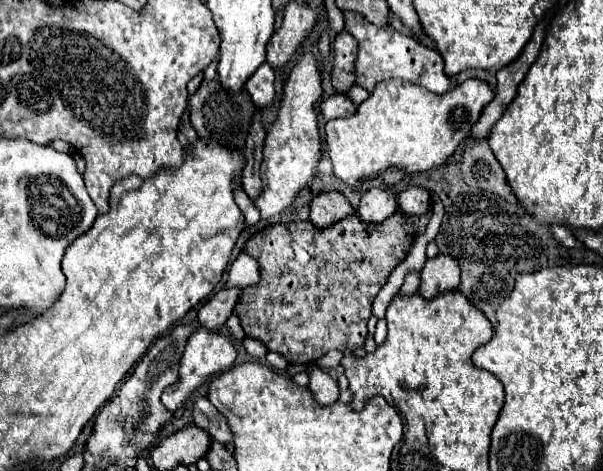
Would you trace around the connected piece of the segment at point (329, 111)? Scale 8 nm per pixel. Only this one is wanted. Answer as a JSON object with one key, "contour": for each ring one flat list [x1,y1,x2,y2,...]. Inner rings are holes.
{"contour":[[332,95,326,101,322,101,320,111,324,115,324,119,336,119,336,117,350,117,354,115,358,109,358,105,354,105,346,95]]}

